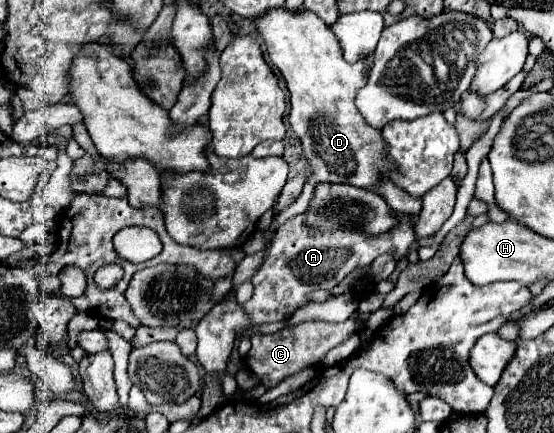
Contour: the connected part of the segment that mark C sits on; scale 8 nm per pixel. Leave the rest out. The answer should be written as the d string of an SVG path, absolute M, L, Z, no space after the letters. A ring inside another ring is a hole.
M352 314L346 322L330 324L330 322L302 322L298 326L288 326L274 334L252 334L252 348L244 358L246 366L260 378L266 388L274 388L284 378L294 376L310 366L316 366L324 360L324 356L348 340L356 332L356 314Z

